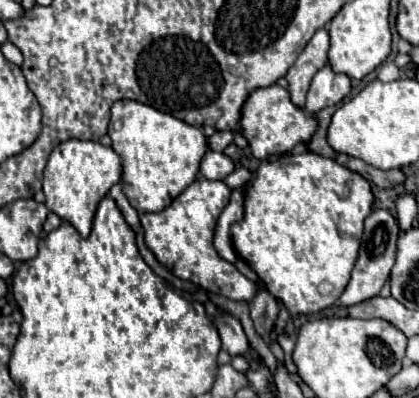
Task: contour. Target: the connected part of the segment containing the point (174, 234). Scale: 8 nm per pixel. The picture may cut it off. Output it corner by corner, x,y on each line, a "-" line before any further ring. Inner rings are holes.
197,179
167,209
159,213
143,213
141,227
145,231
147,247
153,251
157,261
165,265
173,275
221,297
249,303
257,295
257,285
241,275
233,263
223,261
213,247
215,221
229,203
229,197
231,189
223,181

